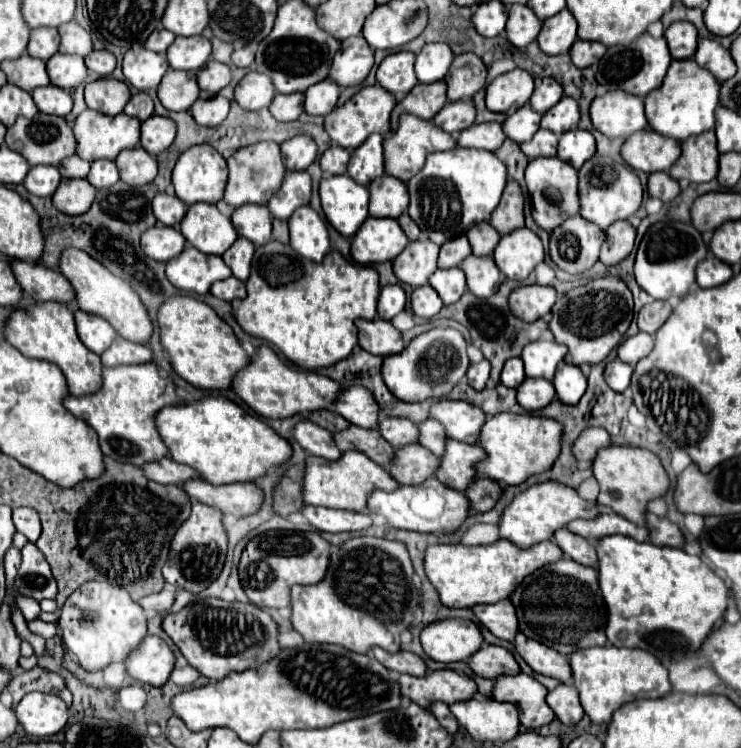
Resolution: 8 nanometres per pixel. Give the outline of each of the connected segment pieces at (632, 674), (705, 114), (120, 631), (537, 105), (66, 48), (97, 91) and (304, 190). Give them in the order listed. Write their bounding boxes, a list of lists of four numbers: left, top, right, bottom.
[[569,644,671,724],[645,60,719,142],[59,582,147,672],[529,78,563,114],[59,20,93,56],[85,78,131,116],[267,172,311,220]]

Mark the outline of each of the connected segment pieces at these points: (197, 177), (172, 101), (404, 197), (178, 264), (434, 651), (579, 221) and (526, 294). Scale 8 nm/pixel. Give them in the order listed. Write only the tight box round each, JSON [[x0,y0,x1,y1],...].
[[173,144,227,206],[157,68,199,110],[369,174,409,218],[167,246,231,294],[421,618,483,664],[549,214,605,274],[509,286,555,322]]

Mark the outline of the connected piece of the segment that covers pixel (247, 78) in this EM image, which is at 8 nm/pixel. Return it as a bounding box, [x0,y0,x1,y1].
[235,72,275,110]

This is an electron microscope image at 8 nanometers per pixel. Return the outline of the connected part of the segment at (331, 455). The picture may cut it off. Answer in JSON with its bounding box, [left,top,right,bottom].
[293,420,343,460]

